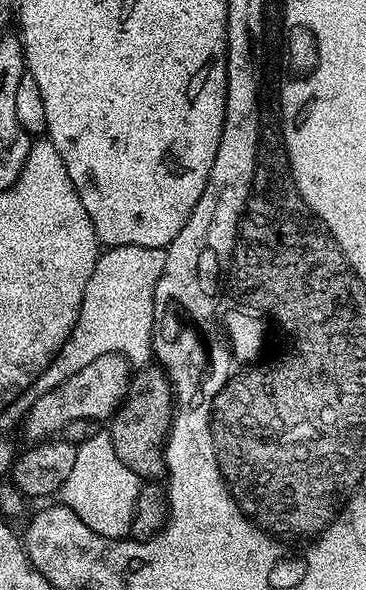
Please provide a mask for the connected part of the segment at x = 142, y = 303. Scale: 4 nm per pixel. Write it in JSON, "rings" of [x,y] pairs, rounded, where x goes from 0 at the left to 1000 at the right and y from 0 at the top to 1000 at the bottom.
{"rings":[[[311,415],[290,420],[273,431],[260,446],[260,459],[249,459],[249,473],[238,473],[238,486],[227,493],[227,514],[216,520],[216,541],[199,556],[199,566],[172,581],[167,593],[139,608],[128,629],[63,663],[55,678],[71,688],[90,686],[101,673],[128,669],[128,663],[150,663],[172,649],[183,649],[199,636],[213,634],[227,622],[243,622],[260,608],[281,602],[320,598],[342,607],[363,622],[393,622],[410,617],[418,605],[418,508],[423,507],[423,486],[434,480],[434,466],[445,466],[445,446],[451,444],[451,422],[423,419],[325,419]]]}

